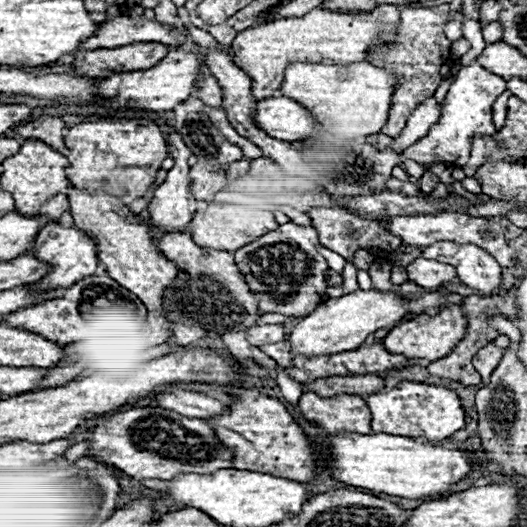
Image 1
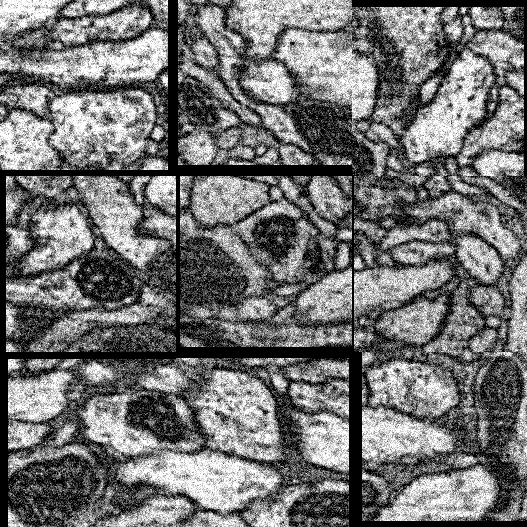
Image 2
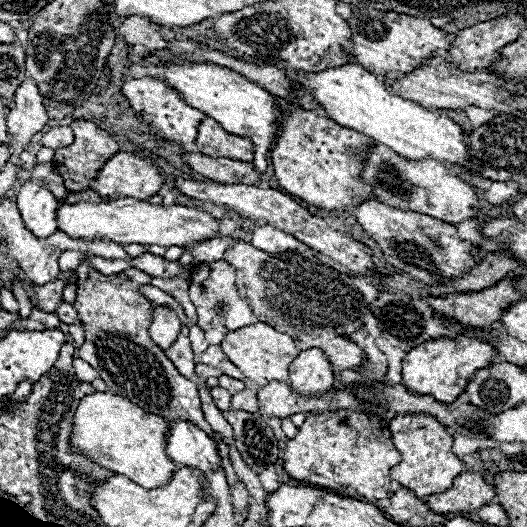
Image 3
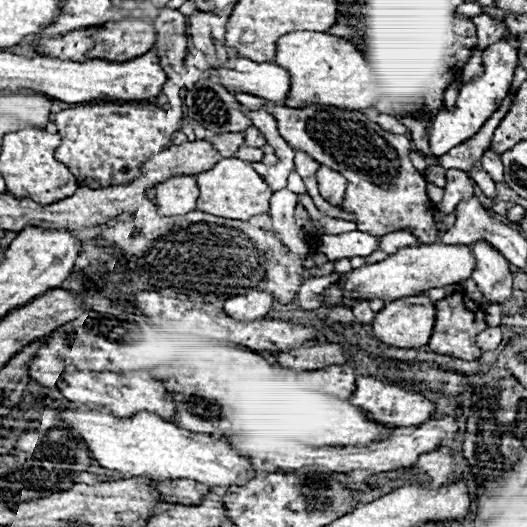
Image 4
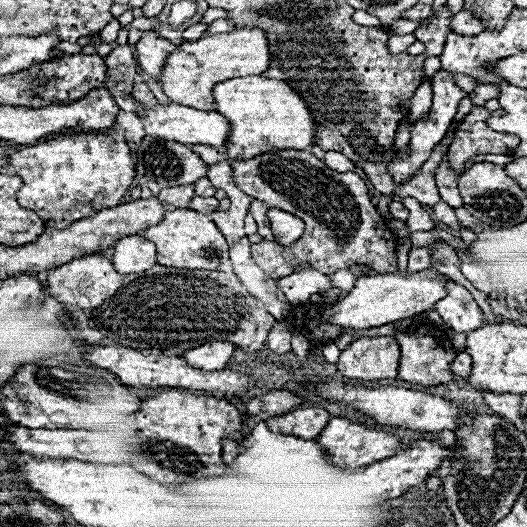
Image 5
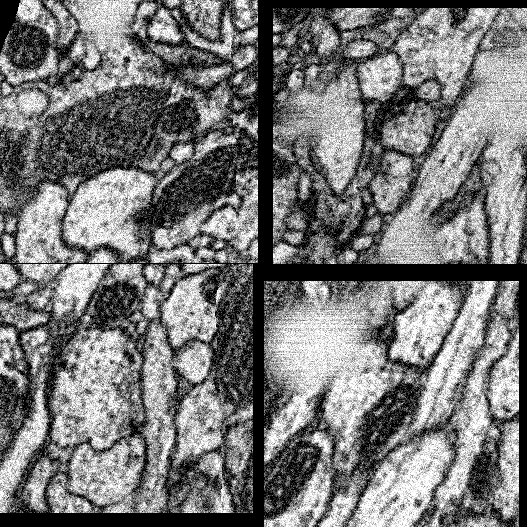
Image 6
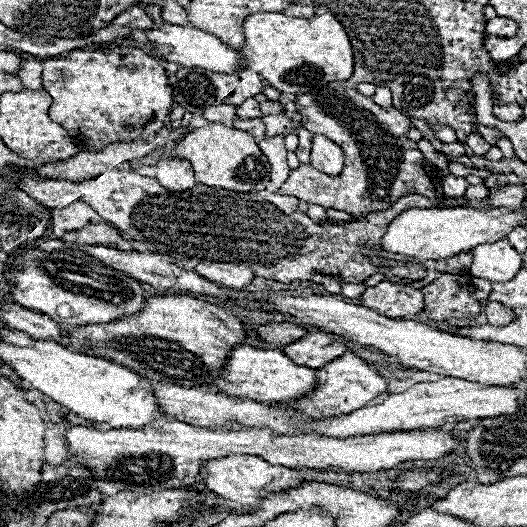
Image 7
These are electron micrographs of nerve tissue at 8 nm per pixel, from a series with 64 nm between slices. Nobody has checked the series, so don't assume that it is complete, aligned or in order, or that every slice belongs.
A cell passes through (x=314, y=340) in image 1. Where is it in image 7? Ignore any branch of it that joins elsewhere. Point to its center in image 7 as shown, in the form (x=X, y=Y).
(x=438, y=234)

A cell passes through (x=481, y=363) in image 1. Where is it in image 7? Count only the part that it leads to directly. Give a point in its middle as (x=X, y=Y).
(x=498, y=314)

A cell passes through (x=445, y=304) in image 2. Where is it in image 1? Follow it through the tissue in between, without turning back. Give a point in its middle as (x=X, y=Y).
(x=419, y=337)

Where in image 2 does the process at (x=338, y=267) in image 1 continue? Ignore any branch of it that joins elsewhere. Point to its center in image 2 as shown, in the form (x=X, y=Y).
(x=328, y=229)

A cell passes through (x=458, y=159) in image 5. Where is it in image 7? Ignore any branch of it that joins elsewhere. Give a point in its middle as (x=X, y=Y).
(x=408, y=36)

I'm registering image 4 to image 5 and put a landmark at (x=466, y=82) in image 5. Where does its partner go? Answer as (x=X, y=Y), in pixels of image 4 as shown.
(x=522, y=57)

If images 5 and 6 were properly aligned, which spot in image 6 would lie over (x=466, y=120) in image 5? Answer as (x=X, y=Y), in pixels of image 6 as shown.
(x=186, y=15)

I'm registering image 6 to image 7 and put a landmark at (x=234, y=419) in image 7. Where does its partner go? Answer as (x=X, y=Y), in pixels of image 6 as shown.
(x=452, y=378)

